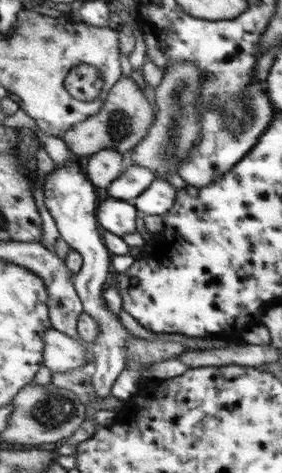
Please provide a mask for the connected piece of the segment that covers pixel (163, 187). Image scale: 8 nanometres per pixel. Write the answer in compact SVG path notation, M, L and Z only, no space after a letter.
M156 179L148 190L130 202L134 202L134 206L138 206L137 209L141 215L157 214L163 216L174 206L177 191L178 189L172 188L168 182Z

